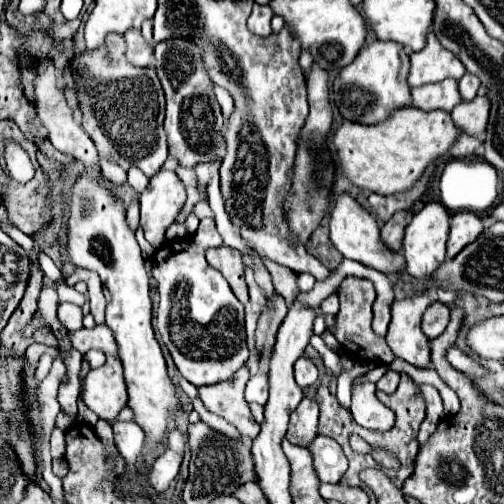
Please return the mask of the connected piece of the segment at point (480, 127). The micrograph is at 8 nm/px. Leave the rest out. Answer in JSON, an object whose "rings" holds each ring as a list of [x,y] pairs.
{"rings":[[[476,96],[472,102],[462,102],[454,106],[450,116],[460,132],[468,136],[480,136],[484,134],[486,124],[488,124],[488,110],[490,110],[488,98]]]}

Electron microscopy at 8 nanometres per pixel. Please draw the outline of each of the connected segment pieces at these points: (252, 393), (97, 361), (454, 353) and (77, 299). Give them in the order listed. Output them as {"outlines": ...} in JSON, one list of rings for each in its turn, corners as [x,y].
{"outlines":[[[[256,374],[246,384],[246,400],[256,404],[268,402],[268,376],[267,374]]],[[[90,348],[86,354],[84,354],[84,360],[90,364],[90,368],[98,368],[104,364],[104,352],[98,350],[98,348]]],[[[448,348],[448,352],[446,352],[446,360],[454,366],[454,368],[458,368],[460,372],[474,372],[474,374],[484,374],[484,370],[478,366],[478,364],[474,364],[462,350],[458,350],[458,348]]],[[[64,280],[58,282],[56,292],[58,292],[58,304],[63,302],[73,302],[82,307],[85,303],[85,296],[79,294],[73,287],[69,287]]]]}

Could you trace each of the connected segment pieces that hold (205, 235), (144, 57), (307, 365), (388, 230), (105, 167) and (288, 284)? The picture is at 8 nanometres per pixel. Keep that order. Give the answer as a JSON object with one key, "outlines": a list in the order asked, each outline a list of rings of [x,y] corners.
{"outlines":[[[[200,220],[198,230],[184,240],[164,242],[152,258],[152,276],[158,282],[158,332],[170,350],[180,374],[194,386],[230,380],[250,356],[244,330],[244,306],[232,294],[222,274],[204,258],[208,248],[222,244],[214,220]]],[[[128,30],[124,34],[124,40],[126,40],[126,60],[132,66],[146,66],[152,56],[152,46],[146,44],[140,30]]],[[[308,356],[298,358],[296,364],[294,364],[294,378],[296,378],[296,384],[300,388],[312,386],[318,380],[318,368],[316,368],[316,364]]],[[[396,212],[382,228],[380,228],[380,238],[386,244],[388,250],[398,252],[402,246],[402,234],[406,228],[406,214],[408,212]]],[[[100,156],[100,168],[102,168],[102,176],[104,176],[110,184],[120,186],[120,184],[126,182],[126,170],[124,170],[120,164],[116,164],[116,162]]],[[[259,256],[262,260],[262,264],[268,268],[270,276],[272,276],[272,282],[274,282],[274,288],[278,294],[284,296],[286,302],[292,302],[294,296],[298,294],[298,286],[296,286],[296,274],[284,266],[278,266],[276,262],[270,262],[266,260],[264,256]]]]}

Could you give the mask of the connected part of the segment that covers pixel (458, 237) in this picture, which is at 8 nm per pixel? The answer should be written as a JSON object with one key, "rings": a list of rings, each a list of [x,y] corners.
{"rings":[[[452,214],[450,216],[450,234],[446,242],[446,258],[454,258],[462,246],[474,242],[478,234],[484,230],[480,218],[476,214]]]}

